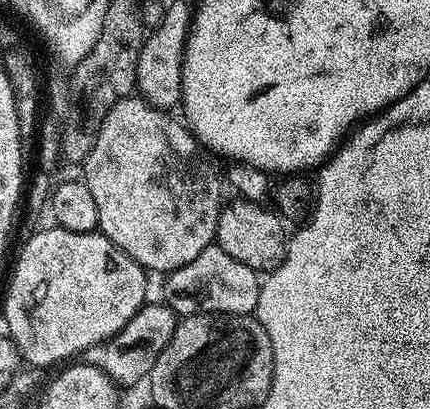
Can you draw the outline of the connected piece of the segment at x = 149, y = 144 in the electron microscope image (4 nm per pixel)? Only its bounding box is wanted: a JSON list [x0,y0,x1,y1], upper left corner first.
[84,97,223,275]

